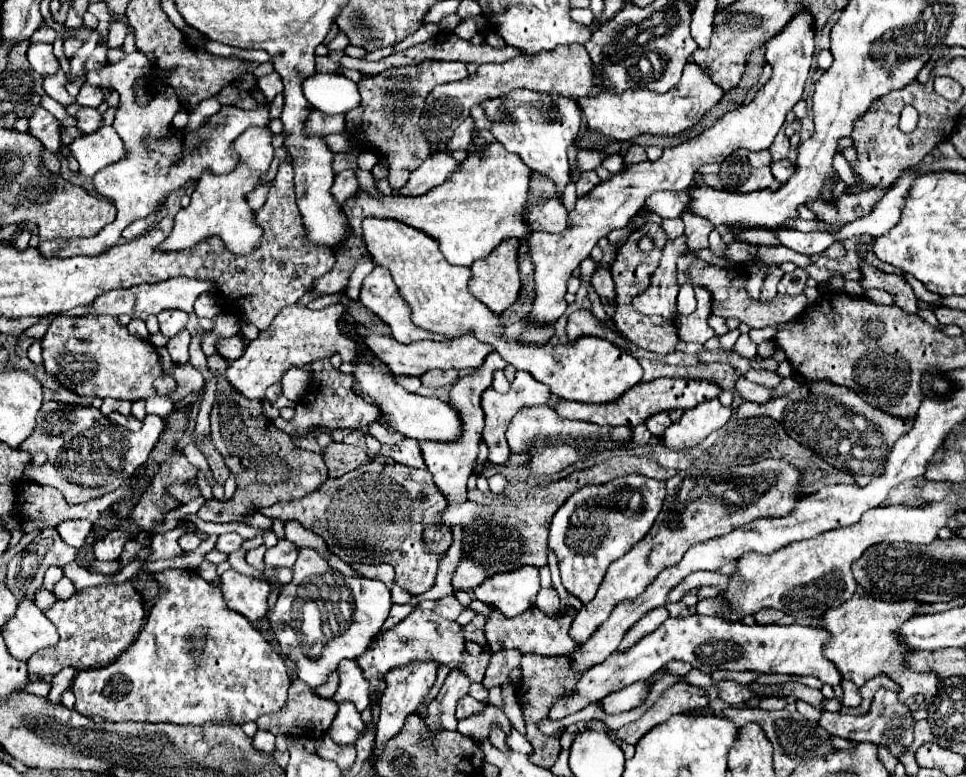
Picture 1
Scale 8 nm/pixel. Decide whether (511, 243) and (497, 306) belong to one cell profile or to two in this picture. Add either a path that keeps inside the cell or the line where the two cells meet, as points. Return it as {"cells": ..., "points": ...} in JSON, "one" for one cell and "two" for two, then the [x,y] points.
{"cells":"one","points":[[499,275]]}

